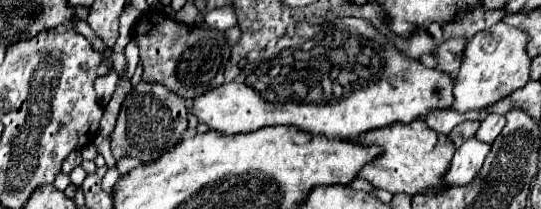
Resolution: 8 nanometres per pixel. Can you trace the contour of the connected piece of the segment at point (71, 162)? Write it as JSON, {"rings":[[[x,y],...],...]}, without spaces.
{"rings":[[[79,151],[71,152],[68,157],[63,161],[61,170],[70,174],[70,172],[76,167],[79,166],[82,162],[83,158]]]}

